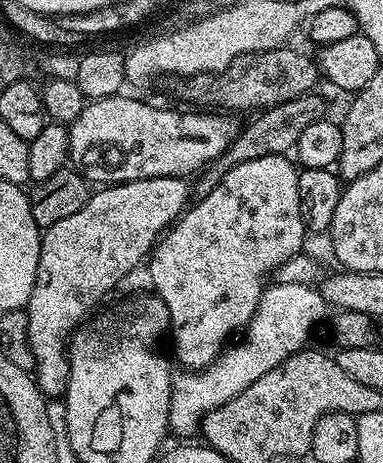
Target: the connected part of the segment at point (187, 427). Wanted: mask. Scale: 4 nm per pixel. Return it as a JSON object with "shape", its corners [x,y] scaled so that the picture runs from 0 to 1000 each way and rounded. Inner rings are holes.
{"shape":[[[728,609],[695,618],[679,650],[671,652],[671,665],[655,685],[650,704],[637,708],[634,721],[616,734],[621,741],[611,739],[606,745],[590,747],[569,767],[567,782],[554,784],[533,801],[483,797],[470,803],[475,810],[465,819],[460,812],[449,821],[452,847],[441,860],[441,931],[462,940],[512,942],[525,920],[525,903],[540,892],[551,892],[551,883],[603,866],[603,857],[624,857],[624,849],[634,849],[634,840],[645,840],[645,832],[676,823],[676,814],[687,814],[687,806],[708,806],[708,797],[718,797],[718,788],[749,780],[749,771],[789,756],[804,743],[796,739],[804,737],[807,721],[846,693],[849,672],[854,674],[854,657],[825,618],[804,611],[739,616]]]}

